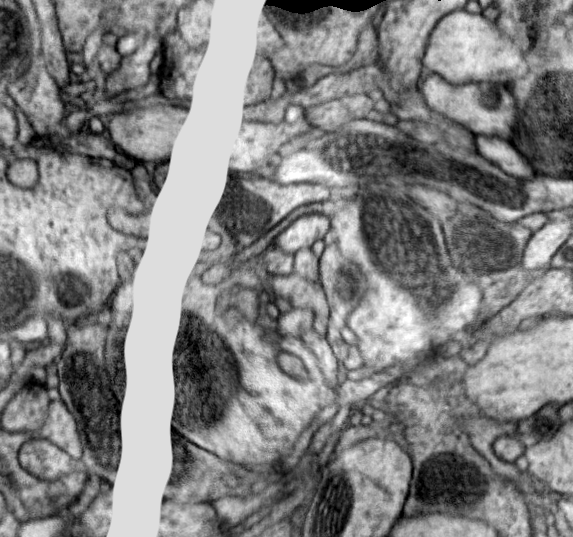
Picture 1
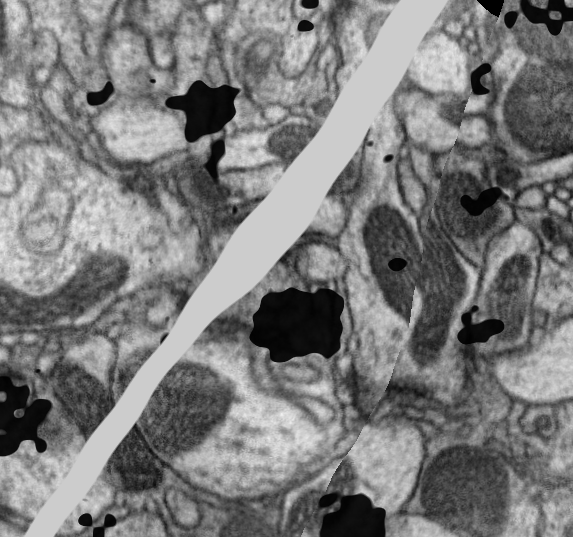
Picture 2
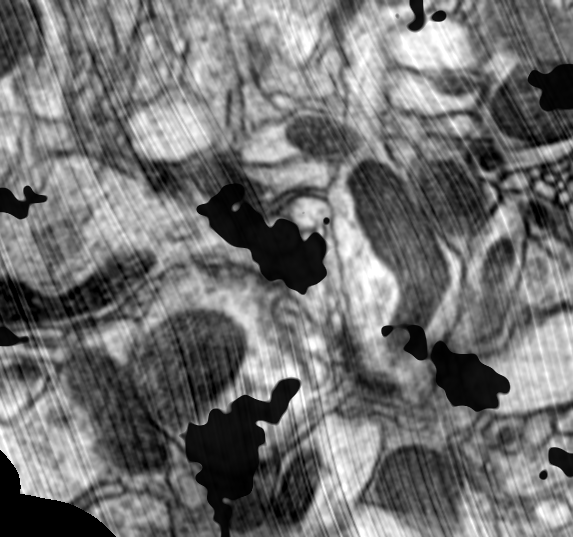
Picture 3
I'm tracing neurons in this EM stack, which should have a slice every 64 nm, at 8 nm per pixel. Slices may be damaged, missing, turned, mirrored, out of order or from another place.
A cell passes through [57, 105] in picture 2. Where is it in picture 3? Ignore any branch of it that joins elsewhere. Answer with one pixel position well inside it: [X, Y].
[85, 101]

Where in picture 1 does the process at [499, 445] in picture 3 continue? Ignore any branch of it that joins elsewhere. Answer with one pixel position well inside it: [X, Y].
[544, 425]

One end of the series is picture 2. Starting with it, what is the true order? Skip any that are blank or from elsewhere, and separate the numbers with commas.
2, 3, 1

